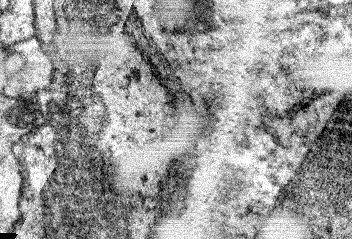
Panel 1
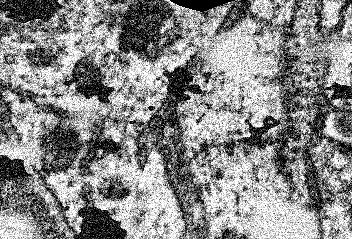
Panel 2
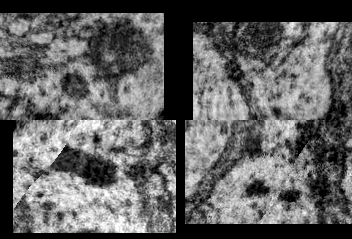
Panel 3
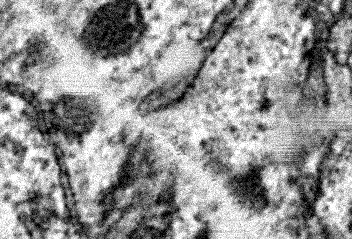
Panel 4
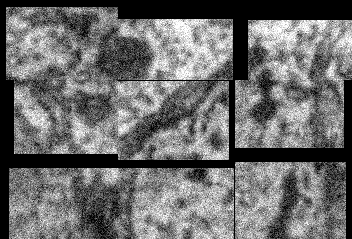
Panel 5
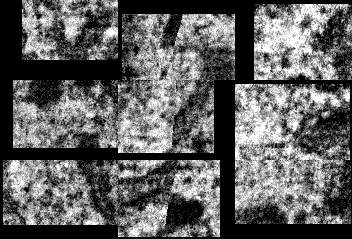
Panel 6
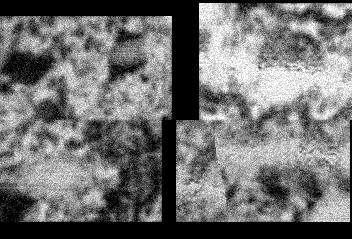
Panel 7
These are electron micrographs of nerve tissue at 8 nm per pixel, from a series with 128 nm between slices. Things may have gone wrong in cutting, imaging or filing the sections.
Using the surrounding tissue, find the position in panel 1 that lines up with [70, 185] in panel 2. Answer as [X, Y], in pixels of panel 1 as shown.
[262, 187]

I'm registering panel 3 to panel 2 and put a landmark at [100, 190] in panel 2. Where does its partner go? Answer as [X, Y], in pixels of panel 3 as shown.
[288, 82]

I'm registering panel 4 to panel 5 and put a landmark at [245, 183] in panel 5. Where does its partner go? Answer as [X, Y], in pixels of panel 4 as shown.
[227, 167]

